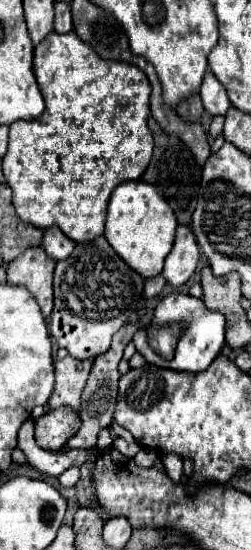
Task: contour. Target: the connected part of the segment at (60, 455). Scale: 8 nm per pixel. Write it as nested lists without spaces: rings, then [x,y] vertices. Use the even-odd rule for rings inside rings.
[[[27,420],[21,430],[19,430],[19,444],[17,444],[29,464],[43,472],[43,474],[49,474],[49,476],[59,476],[61,472],[65,472],[67,468],[71,466],[81,466],[89,460],[89,456],[93,454],[91,450],[69,450],[69,452],[47,452],[43,448],[39,448],[35,444],[35,438],[33,438],[33,420]]]

